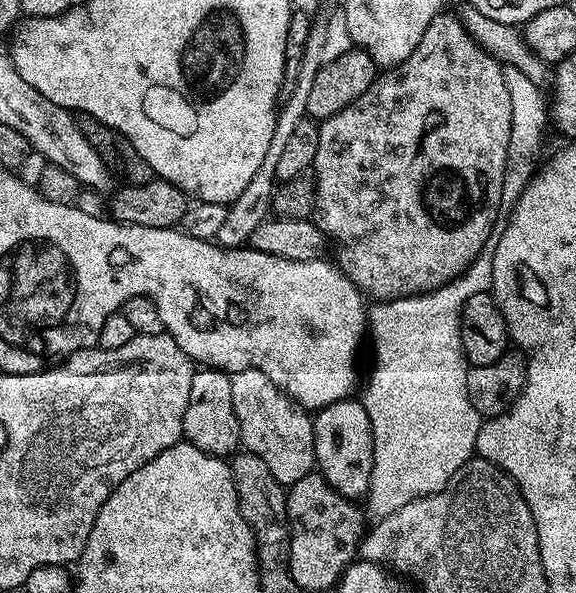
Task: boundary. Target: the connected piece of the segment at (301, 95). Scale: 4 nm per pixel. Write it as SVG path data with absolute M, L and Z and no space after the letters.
M315 18L311 22L308 39L302 50L300 73L292 80L292 89L287 99L285 96L285 99L279 106L276 125L273 127L271 144L268 145L267 152L264 153L263 163L256 169L255 176L252 177L251 181L248 181L248 186L244 189L243 193L240 193L240 197L227 206L224 224L220 227L220 232L217 233L215 239L215 242L218 243L219 246L229 249L247 244L252 233L255 232L256 226L260 225L263 220L269 216L273 204L274 189L278 181L275 177L276 166L280 163L282 150L285 150L286 143L289 142L289 138L292 137L293 130L295 130L300 121L307 116L309 90L312 89L313 82L316 79L316 73L319 72L319 69L321 69L324 64L326 36L327 18Z

